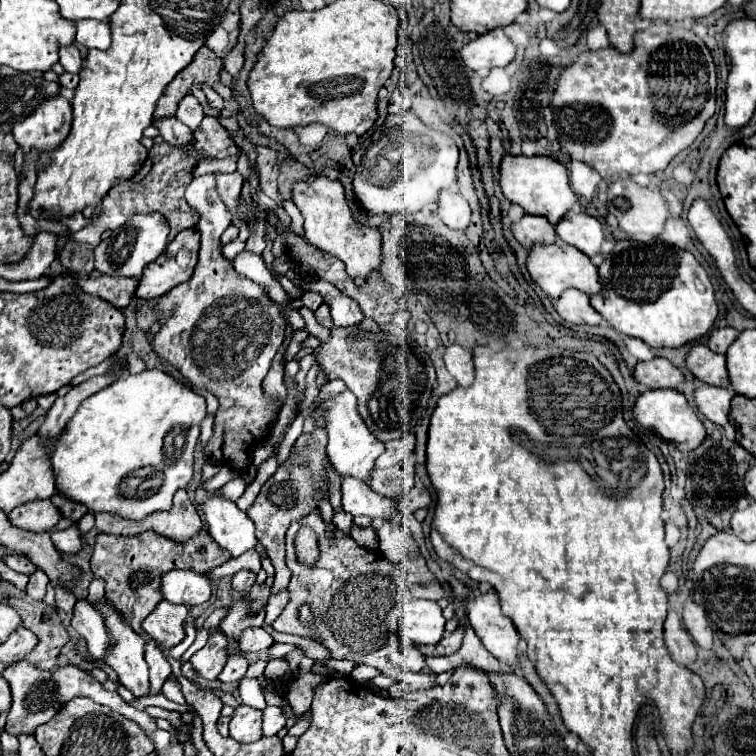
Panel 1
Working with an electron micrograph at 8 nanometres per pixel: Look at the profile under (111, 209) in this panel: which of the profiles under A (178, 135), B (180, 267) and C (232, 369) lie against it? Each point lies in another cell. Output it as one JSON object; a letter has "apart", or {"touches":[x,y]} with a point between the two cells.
{"A":{"touches":[176,146]},"B":{"touches":[180,231]},"C":{"touches":[189,204]}}

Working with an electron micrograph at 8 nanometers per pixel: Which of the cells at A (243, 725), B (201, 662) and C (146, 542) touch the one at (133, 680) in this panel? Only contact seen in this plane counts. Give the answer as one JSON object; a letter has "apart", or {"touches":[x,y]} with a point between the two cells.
{"A":"apart","B":"apart","C":{"touches":[123,618]}}

